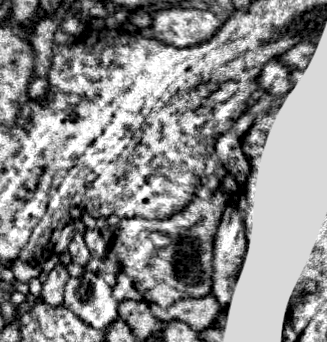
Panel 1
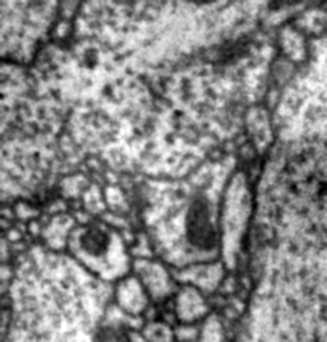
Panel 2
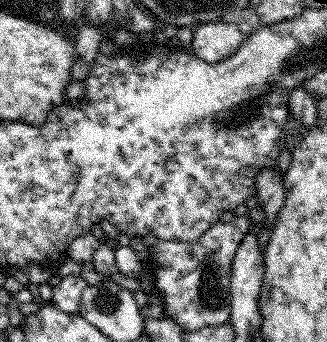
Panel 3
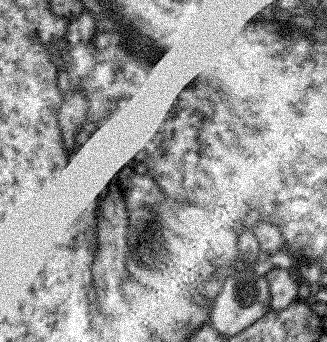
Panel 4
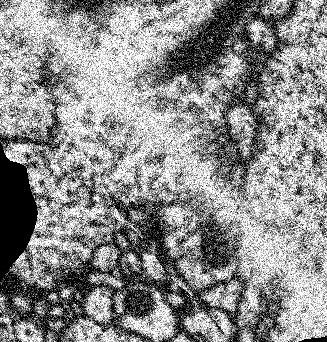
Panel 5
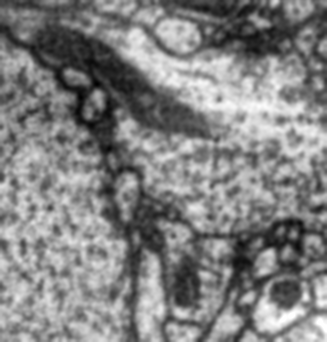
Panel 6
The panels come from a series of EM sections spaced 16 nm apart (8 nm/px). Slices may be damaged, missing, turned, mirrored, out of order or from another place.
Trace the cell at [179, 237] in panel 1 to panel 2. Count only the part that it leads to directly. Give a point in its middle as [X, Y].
[182, 219]

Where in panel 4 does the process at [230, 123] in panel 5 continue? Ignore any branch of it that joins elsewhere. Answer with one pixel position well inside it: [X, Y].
[71, 119]

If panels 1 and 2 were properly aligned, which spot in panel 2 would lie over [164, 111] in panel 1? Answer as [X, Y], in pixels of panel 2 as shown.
[188, 69]

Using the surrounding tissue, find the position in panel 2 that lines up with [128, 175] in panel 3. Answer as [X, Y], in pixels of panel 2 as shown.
[116, 113]

